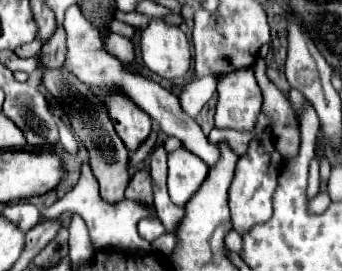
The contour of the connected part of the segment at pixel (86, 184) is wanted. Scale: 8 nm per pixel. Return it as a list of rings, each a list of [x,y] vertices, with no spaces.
[[[81,164],[81,178],[79,182],[61,198],[67,198],[67,210],[79,214],[87,228],[89,228],[89,236],[93,240],[93,248],[95,250],[129,250],[129,252],[152,252],[151,244],[144,241],[137,234],[137,222],[141,218],[149,218],[151,210],[147,210],[147,206],[139,206],[139,202],[131,202],[131,200],[123,200],[117,202],[115,206],[111,206],[111,202],[103,202],[101,194],[99,194],[99,184],[95,182],[95,176],[89,168],[89,164]]]

